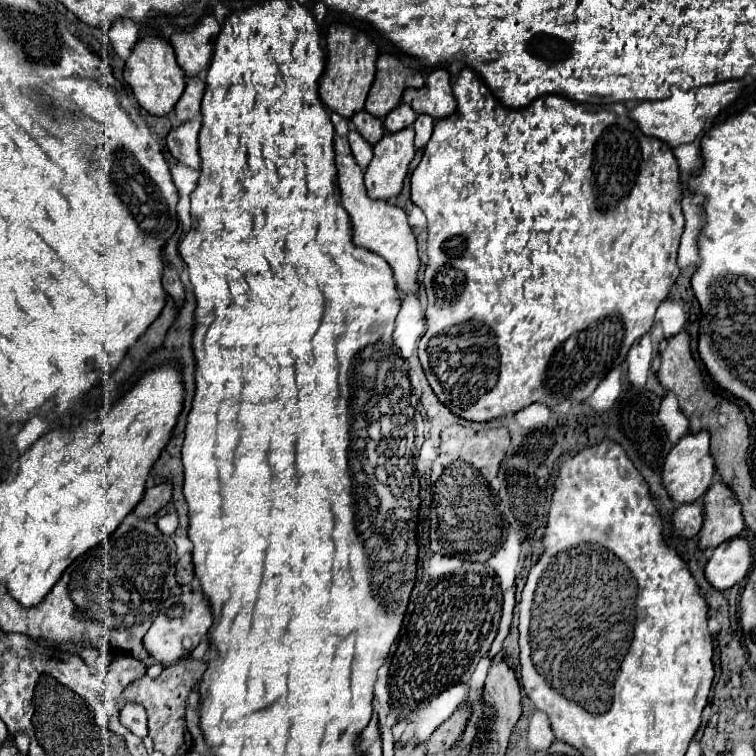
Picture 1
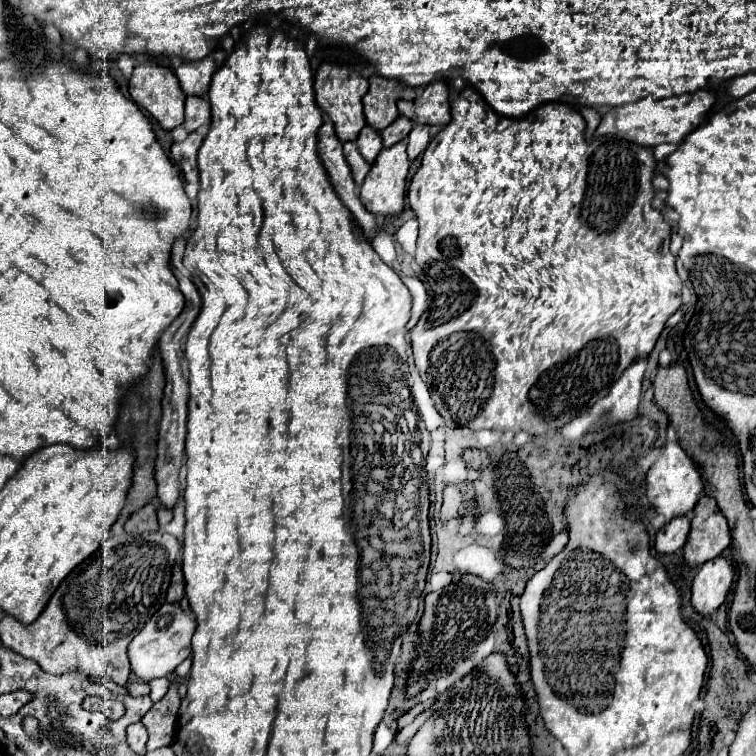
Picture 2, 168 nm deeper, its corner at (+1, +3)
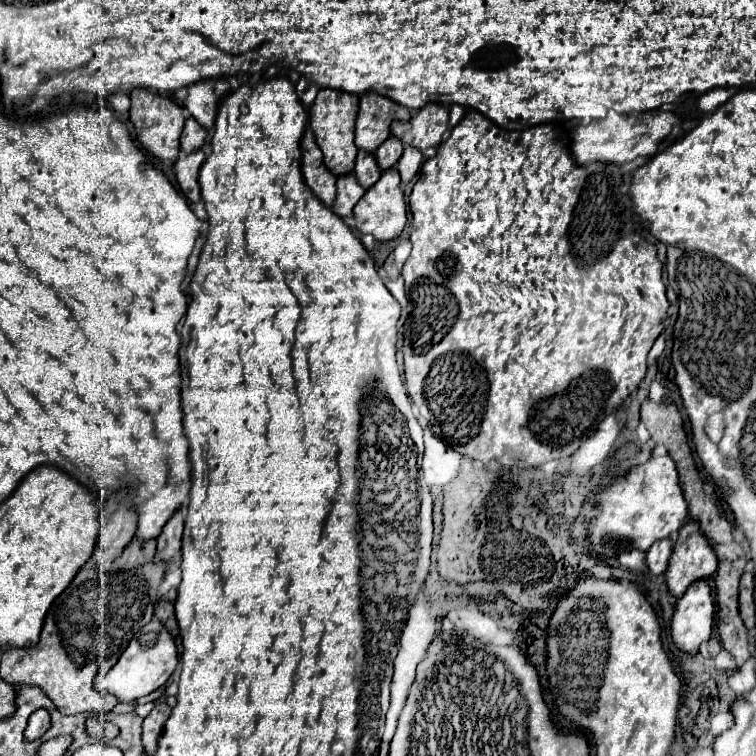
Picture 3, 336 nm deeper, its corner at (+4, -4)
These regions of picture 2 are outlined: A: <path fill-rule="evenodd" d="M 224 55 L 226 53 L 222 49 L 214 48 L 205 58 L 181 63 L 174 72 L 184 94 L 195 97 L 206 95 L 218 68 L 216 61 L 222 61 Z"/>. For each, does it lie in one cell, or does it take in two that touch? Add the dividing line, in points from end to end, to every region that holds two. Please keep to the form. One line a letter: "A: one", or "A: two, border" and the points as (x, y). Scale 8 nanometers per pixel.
A: one

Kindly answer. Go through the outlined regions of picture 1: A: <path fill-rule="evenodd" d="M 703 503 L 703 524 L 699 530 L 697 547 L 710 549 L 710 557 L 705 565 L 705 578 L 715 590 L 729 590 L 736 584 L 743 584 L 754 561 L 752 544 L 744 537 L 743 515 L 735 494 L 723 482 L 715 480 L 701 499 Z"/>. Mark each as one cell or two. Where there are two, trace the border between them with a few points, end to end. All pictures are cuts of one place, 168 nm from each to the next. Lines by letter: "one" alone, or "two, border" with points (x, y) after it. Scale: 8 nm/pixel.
A: two, border (741, 535), (739, 534), (722, 541), (711, 550)

